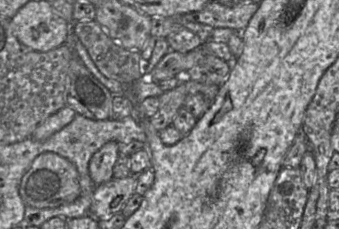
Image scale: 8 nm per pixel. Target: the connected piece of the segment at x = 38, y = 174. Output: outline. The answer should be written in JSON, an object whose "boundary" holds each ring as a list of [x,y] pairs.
{"boundary":[[[45,152],[38,155],[22,177],[19,194],[26,206],[34,208],[56,208],[75,201],[81,193],[79,173],[76,166],[66,158]]]}

